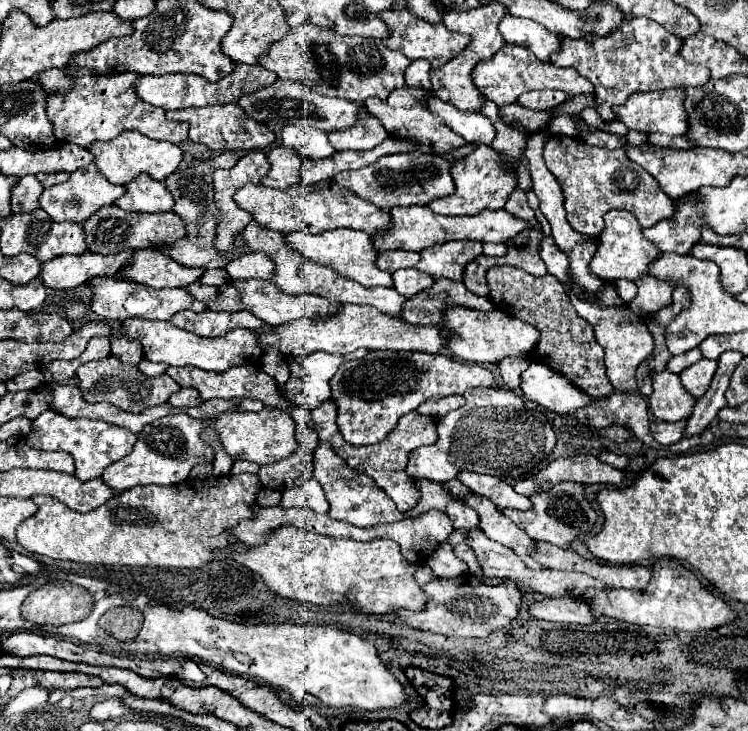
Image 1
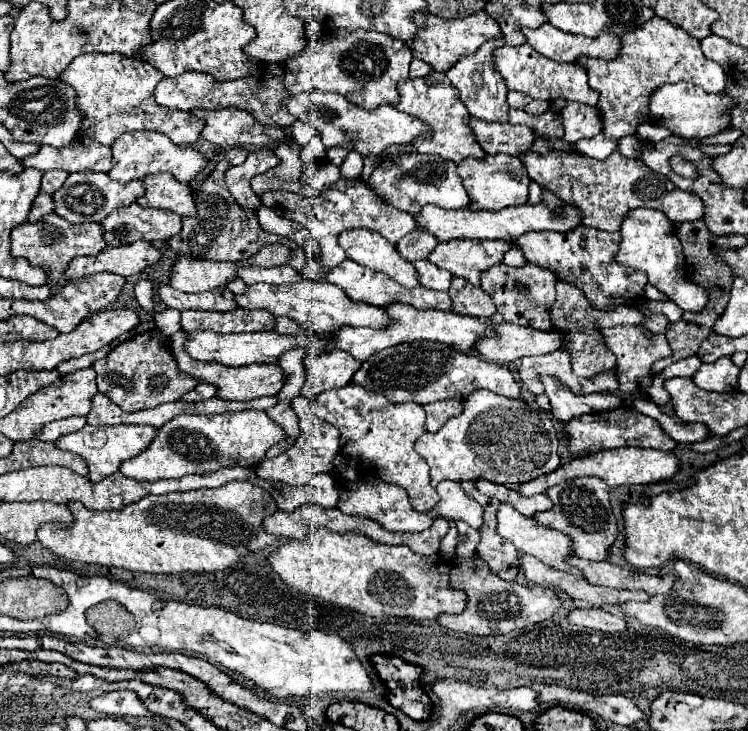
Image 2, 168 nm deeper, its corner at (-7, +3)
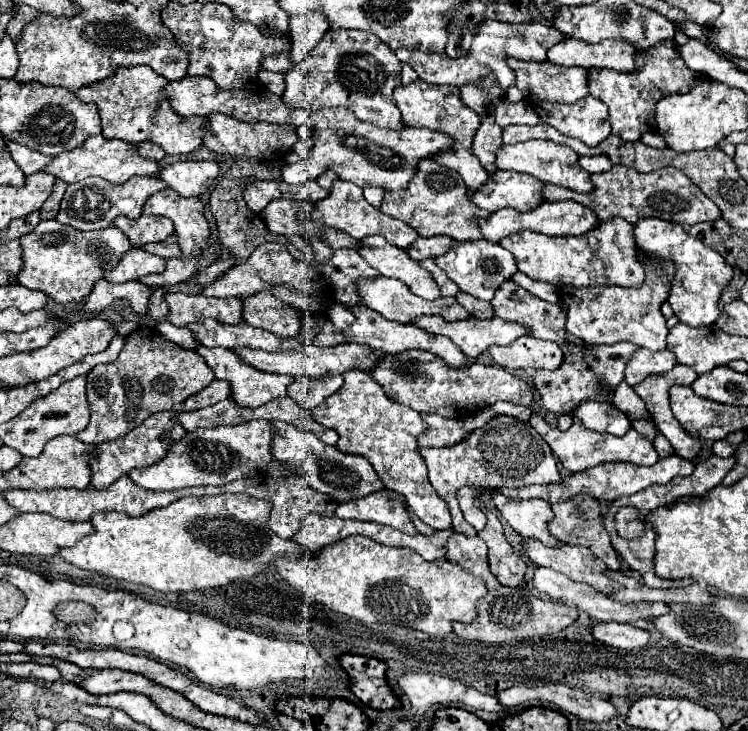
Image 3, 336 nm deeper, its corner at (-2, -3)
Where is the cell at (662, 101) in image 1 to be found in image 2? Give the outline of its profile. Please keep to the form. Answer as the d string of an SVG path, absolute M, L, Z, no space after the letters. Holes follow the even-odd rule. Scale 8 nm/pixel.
M676 82L662 88L656 88L650 94L650 114L654 116L656 124L662 124L670 132L684 136L684 138L706 138L722 132L728 124L728 108L732 106L732 100L722 94L708 94L702 88L688 84L688 82Z

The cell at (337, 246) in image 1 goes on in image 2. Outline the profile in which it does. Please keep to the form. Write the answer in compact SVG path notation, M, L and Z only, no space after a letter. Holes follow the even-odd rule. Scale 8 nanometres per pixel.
M354 228L342 232L338 236L338 244L346 250L348 258L354 258L354 262L386 274L404 288L418 286L418 280L414 280L414 266L408 260L402 260L394 244L390 244L384 236Z

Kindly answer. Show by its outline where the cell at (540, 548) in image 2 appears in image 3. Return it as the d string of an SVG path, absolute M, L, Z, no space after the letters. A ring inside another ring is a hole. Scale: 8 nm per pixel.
M525 540L523 552L529 560L533 560L533 564L553 568L571 580L585 582L605 594L621 588L619 584L611 584L607 566L585 546L545 546L541 542Z

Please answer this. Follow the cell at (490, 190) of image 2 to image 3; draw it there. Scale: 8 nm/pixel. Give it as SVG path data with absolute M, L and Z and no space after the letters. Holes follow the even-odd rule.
M499 170L489 176L481 192L471 196L471 202L487 212L497 212L501 208L515 208L519 212L529 212L543 204L545 182L529 176Z

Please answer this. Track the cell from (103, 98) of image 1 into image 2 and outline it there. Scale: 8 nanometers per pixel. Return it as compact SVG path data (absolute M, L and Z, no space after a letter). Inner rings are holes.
M82 54L72 60L60 80L76 90L76 108L82 114L80 132L92 140L110 146L118 136L130 130L156 130L166 134L174 144L184 146L198 140L204 120L190 112L162 108L154 100L154 88L164 76L150 64L118 54Z

